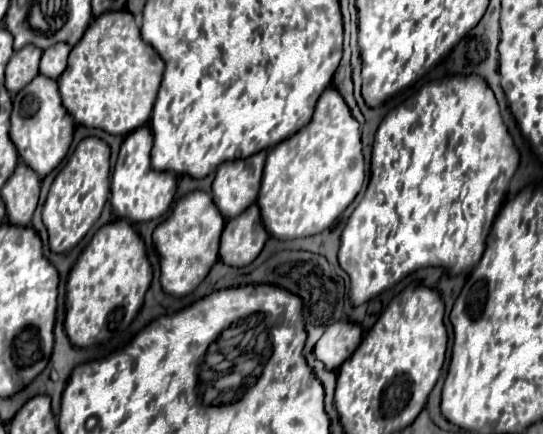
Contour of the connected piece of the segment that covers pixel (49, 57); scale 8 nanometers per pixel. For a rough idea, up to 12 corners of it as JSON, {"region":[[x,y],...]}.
{"region":[[62,42],[44,50],[40,74],[58,80],[72,48]]}

